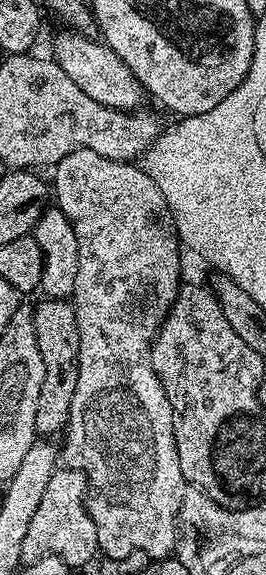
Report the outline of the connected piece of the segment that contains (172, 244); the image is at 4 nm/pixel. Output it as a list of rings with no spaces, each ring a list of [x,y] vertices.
[[[77,149],[71,155],[64,157],[55,166],[52,173],[51,189],[55,197],[57,193],[56,208],[61,209],[63,215],[67,215],[67,219],[73,224],[75,239],[79,243],[79,275],[75,275],[75,291],[71,298],[71,304],[77,310],[77,326],[79,327],[77,382],[75,383],[75,395],[71,395],[69,424],[63,433],[63,438],[65,437],[63,461],[68,468],[78,469],[85,476],[87,486],[85,505],[89,508],[89,514],[95,523],[97,548],[104,556],[119,557],[123,553],[121,545],[126,545],[126,550],[145,552],[150,559],[165,559],[176,550],[179,542],[177,517],[182,513],[181,508],[183,507],[184,493],[187,490],[187,482],[183,471],[179,467],[179,451],[175,447],[171,403],[163,391],[163,383],[159,379],[159,375],[153,369],[153,350],[151,346],[153,340],[157,338],[157,332],[161,329],[161,324],[167,319],[169,312],[173,310],[177,290],[183,284],[183,278],[181,278],[182,250],[179,248],[179,238],[173,228],[169,207],[163,199],[163,191],[159,191],[159,187],[155,187],[151,175],[147,175],[140,164],[128,161],[112,161],[103,155],[95,155],[95,151],[90,149]]]

